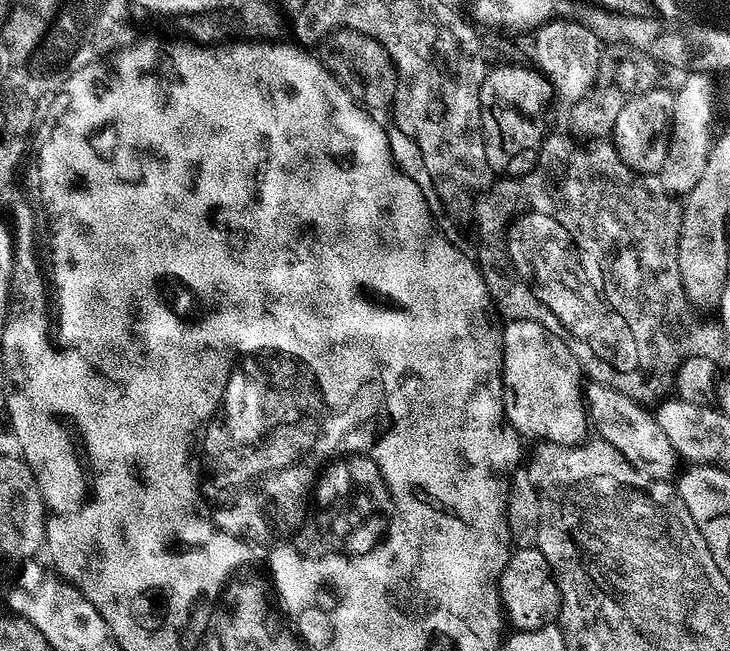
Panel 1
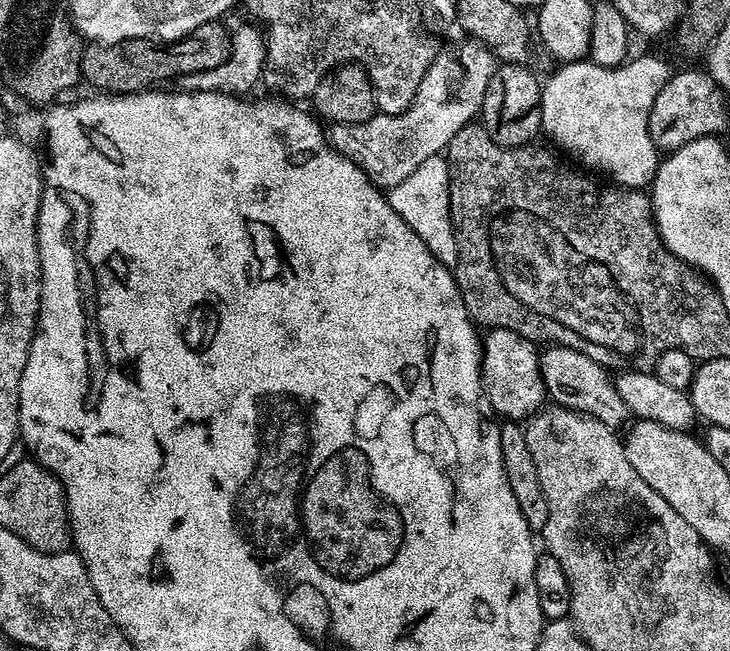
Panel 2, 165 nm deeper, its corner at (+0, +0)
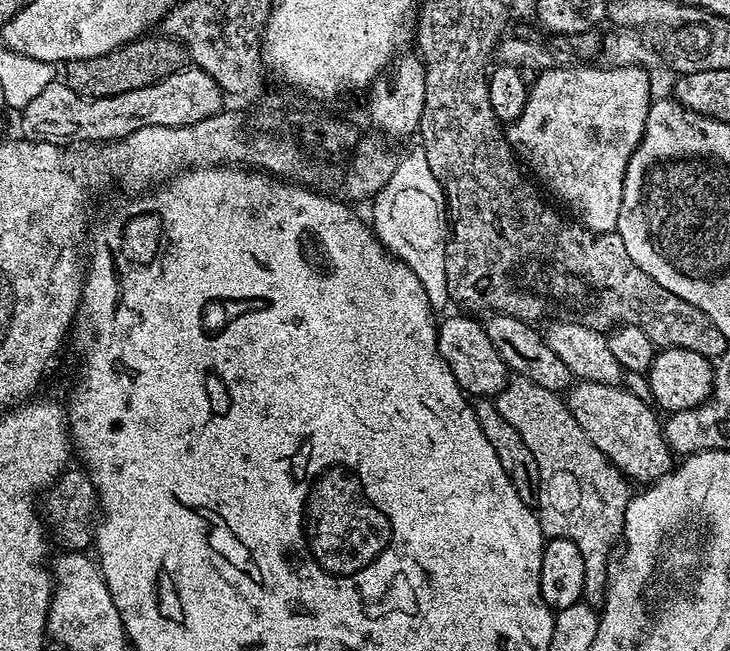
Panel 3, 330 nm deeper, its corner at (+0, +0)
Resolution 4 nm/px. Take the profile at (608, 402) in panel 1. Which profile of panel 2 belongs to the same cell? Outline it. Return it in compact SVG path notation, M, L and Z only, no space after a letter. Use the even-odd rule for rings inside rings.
M548 346L539 353L540 377L544 379L546 396L553 404L562 408L569 408L575 412L584 412L587 416L598 418L607 428L619 429L619 424L626 417L626 409L613 379L600 364L599 359L586 358L578 350Z

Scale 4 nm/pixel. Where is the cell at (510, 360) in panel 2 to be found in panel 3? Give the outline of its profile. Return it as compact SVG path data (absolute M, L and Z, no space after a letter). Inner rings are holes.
M445 315L443 317L445 320L439 321L436 341L440 356L444 363L450 366L454 378L469 397L495 398L508 385L510 379L508 363L500 357L498 350L494 350L494 342L490 342L483 323L471 315L460 315L464 316Z

